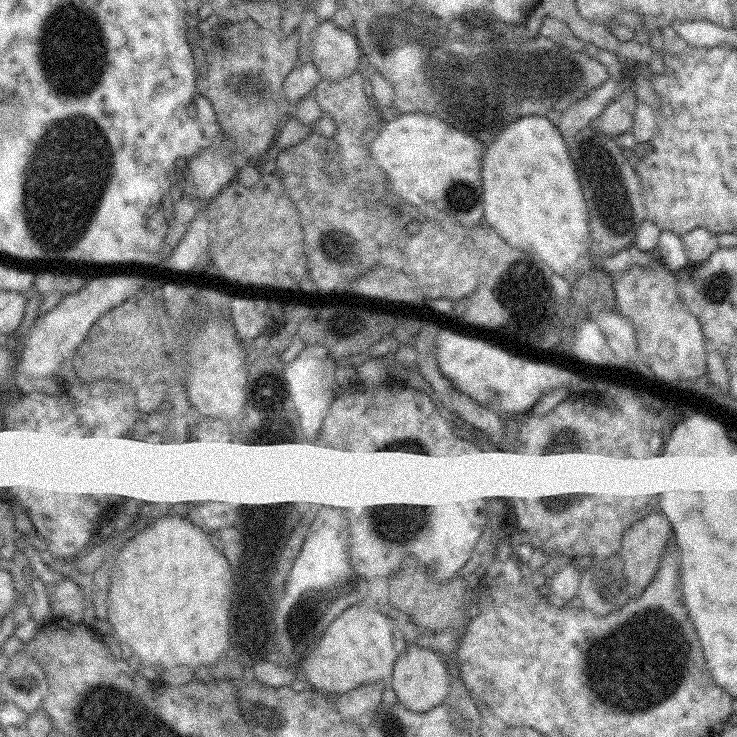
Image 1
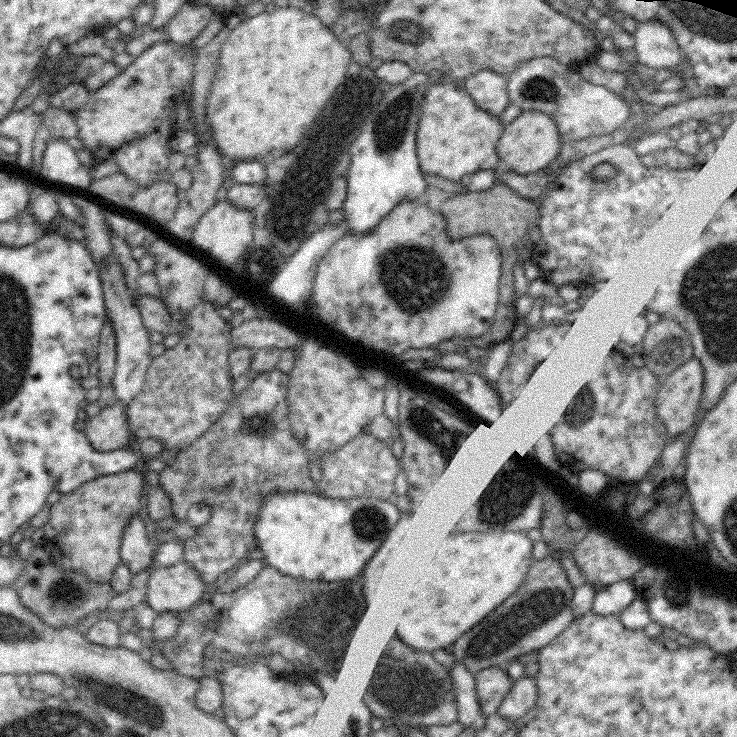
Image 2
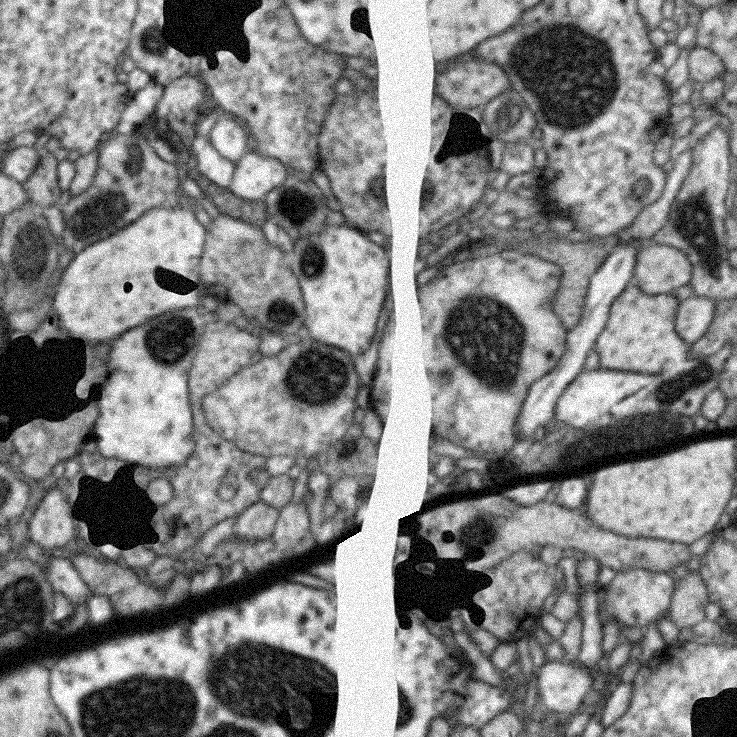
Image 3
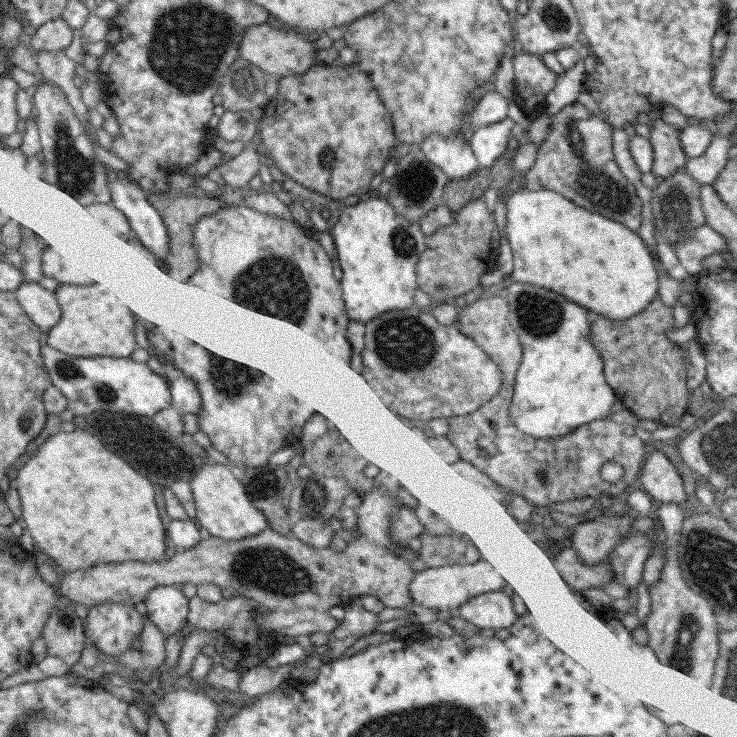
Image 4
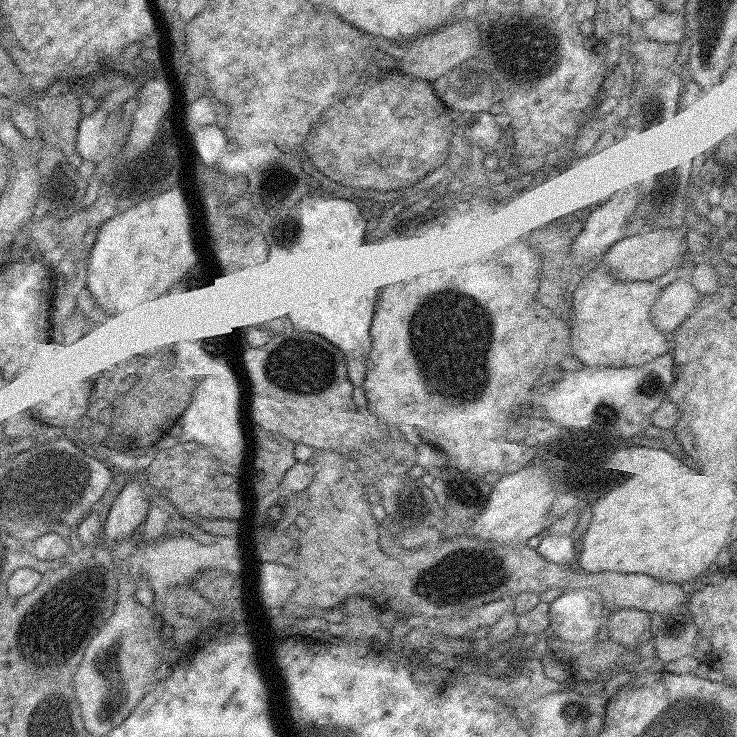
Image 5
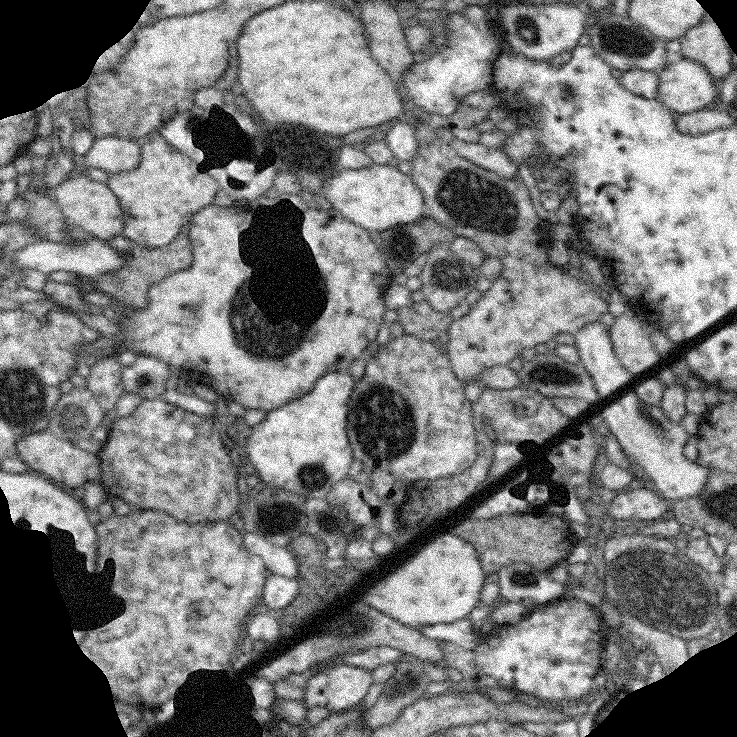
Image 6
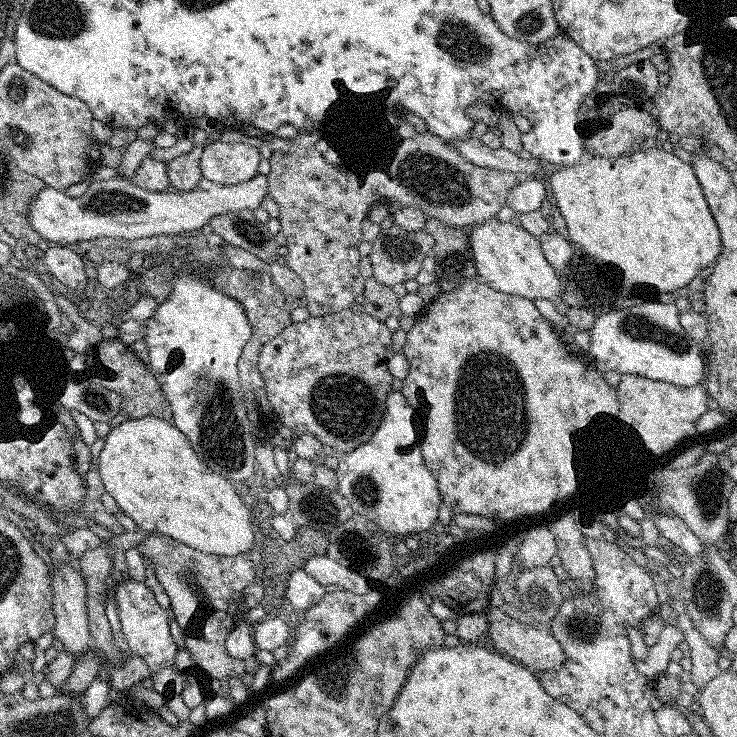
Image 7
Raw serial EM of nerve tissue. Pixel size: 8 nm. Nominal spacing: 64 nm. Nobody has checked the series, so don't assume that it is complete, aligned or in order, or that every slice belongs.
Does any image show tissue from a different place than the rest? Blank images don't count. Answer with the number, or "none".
none

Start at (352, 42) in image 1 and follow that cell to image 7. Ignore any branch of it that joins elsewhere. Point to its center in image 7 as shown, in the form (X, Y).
(67, 264)

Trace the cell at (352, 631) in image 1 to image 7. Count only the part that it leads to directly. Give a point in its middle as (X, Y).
(658, 422)

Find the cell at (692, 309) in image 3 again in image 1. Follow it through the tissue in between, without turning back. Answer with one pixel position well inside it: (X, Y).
(365, 698)

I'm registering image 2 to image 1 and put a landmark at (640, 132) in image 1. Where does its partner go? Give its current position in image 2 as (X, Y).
(519, 683)

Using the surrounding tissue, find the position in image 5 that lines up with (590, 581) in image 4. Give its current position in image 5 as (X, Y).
(211, 608)

